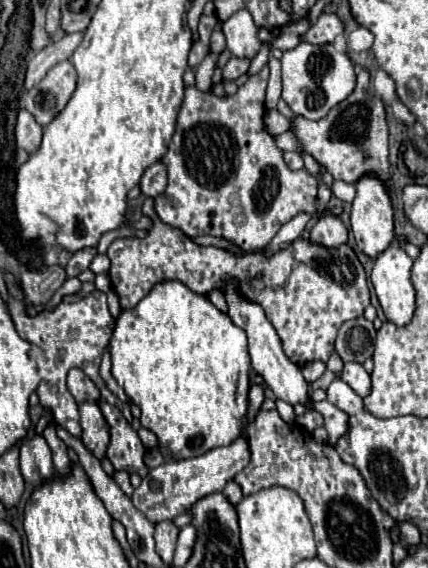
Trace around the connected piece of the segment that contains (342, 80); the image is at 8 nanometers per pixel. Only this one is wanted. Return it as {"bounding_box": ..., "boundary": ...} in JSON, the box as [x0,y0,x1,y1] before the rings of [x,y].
{"bounding_box":[282,41,356,121],"boundary":[[[302,41],[298,47],[284,51],[282,55],[282,99],[288,107],[310,121],[318,121],[326,117],[326,113],[342,103],[356,85],[356,73],[350,57],[346,53],[338,53],[332,43],[312,45]]]}

